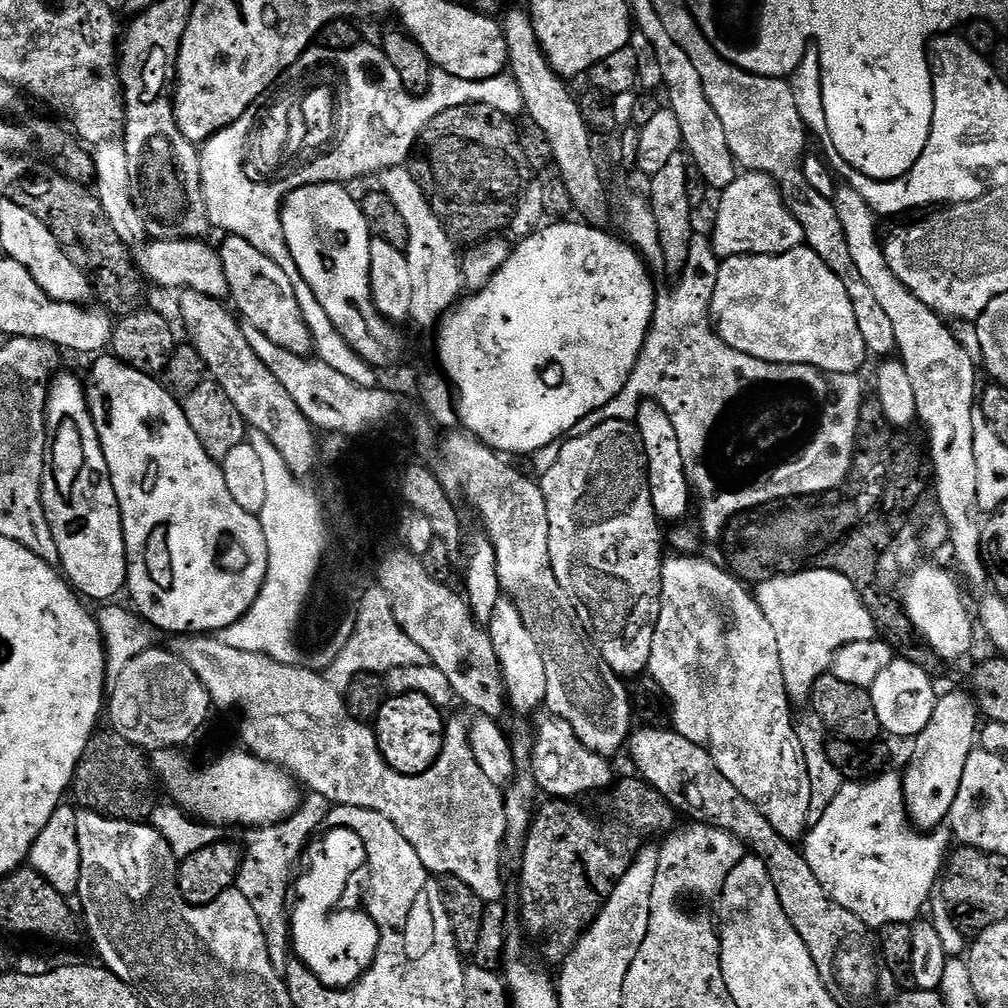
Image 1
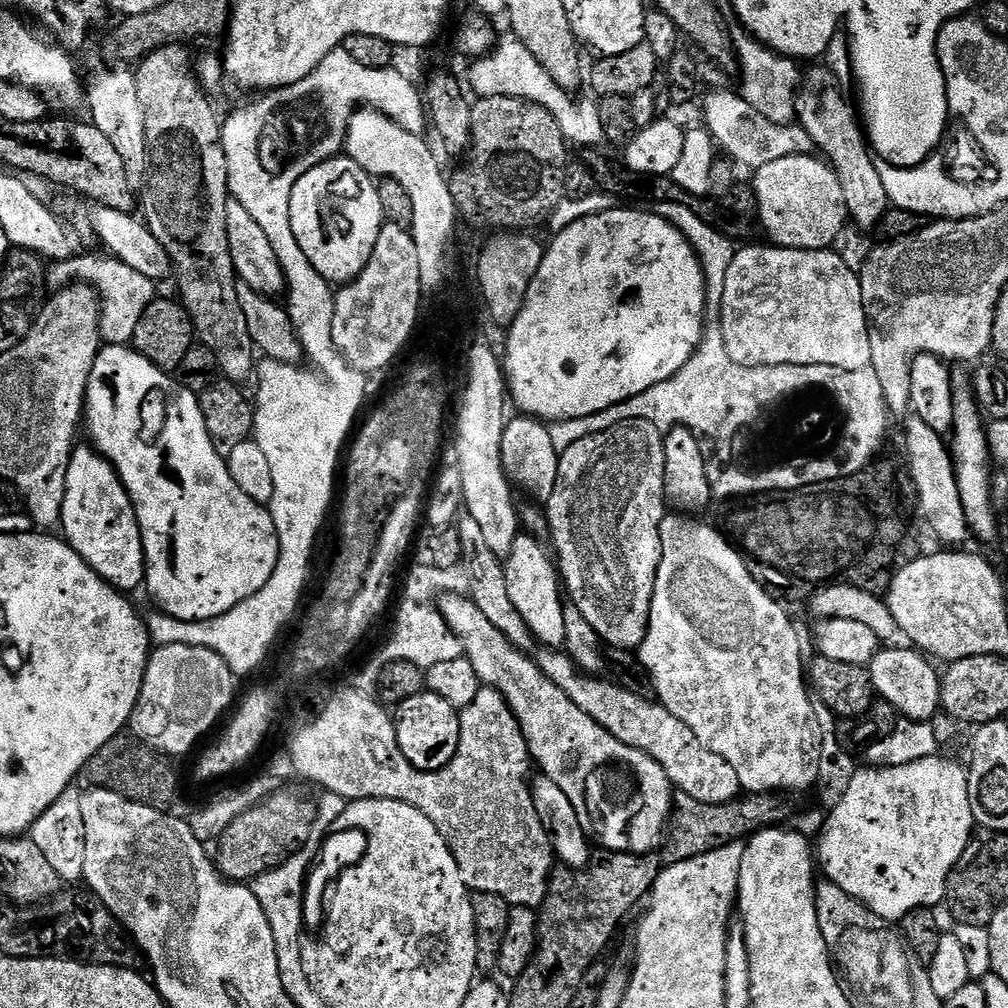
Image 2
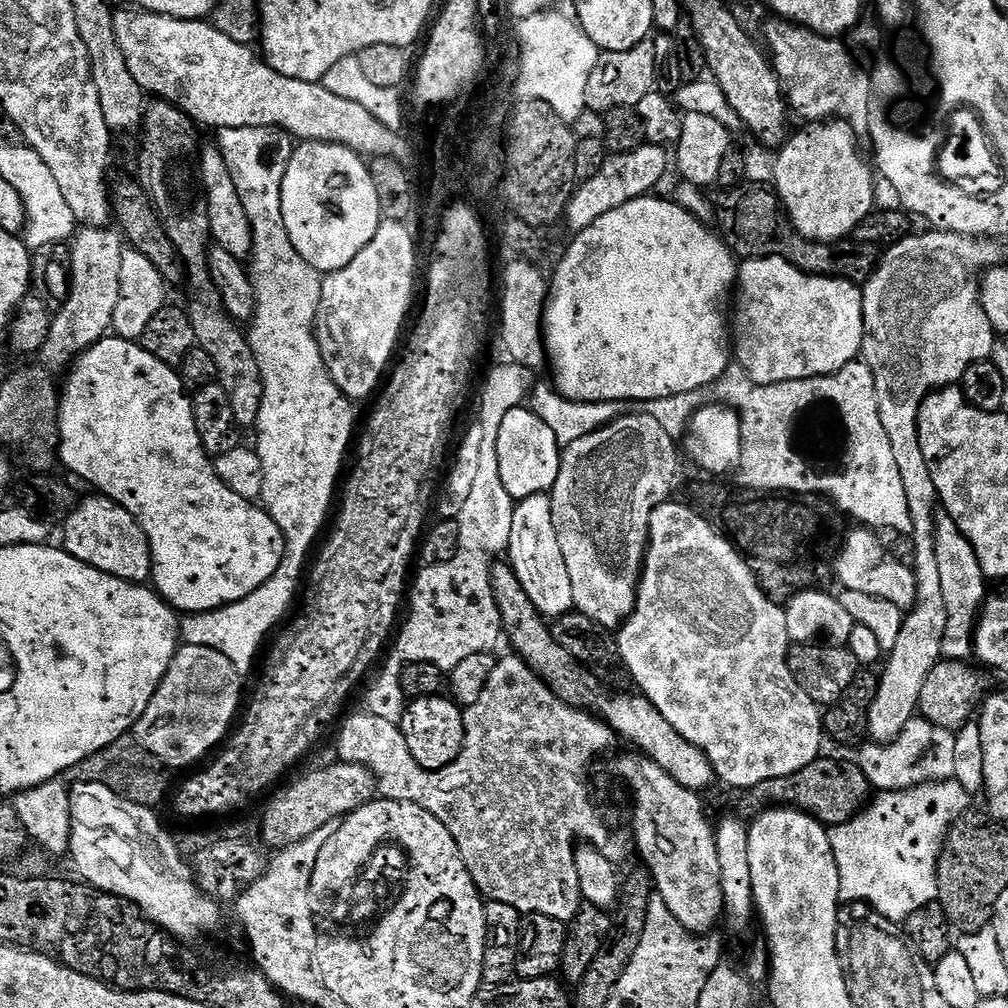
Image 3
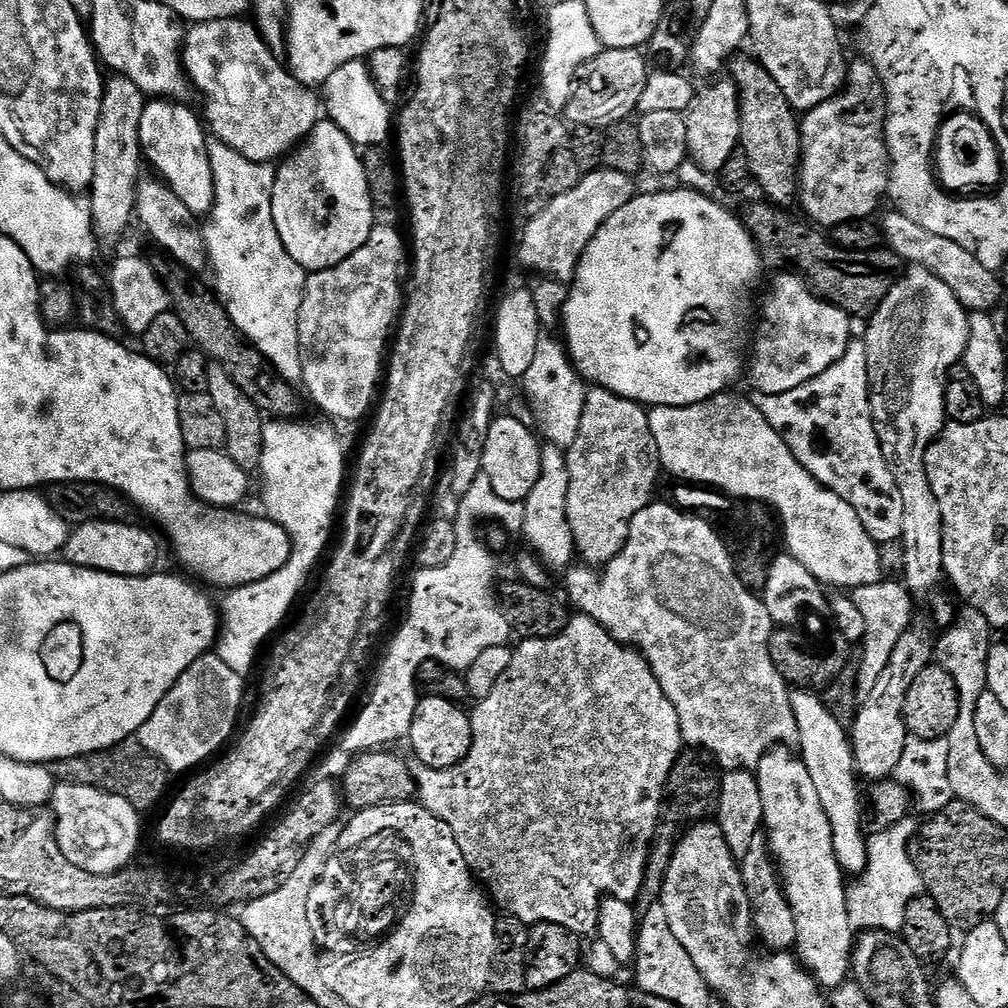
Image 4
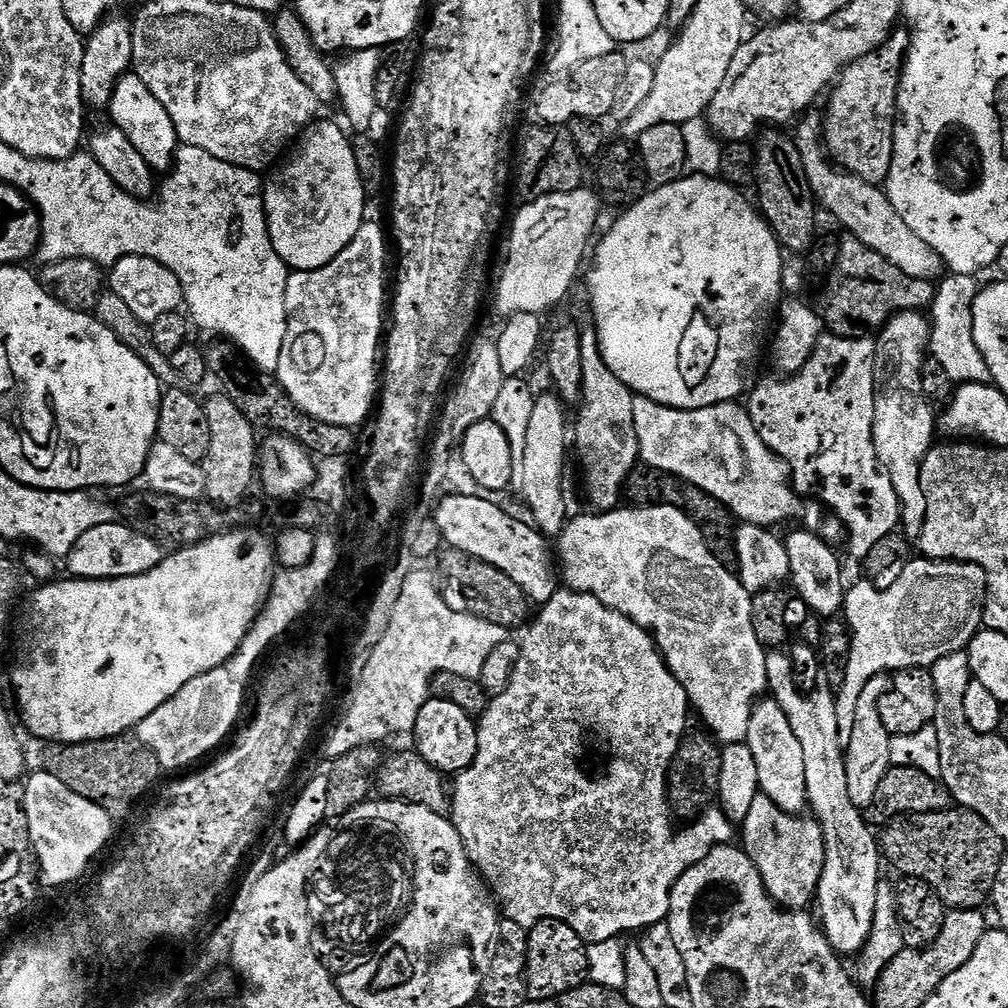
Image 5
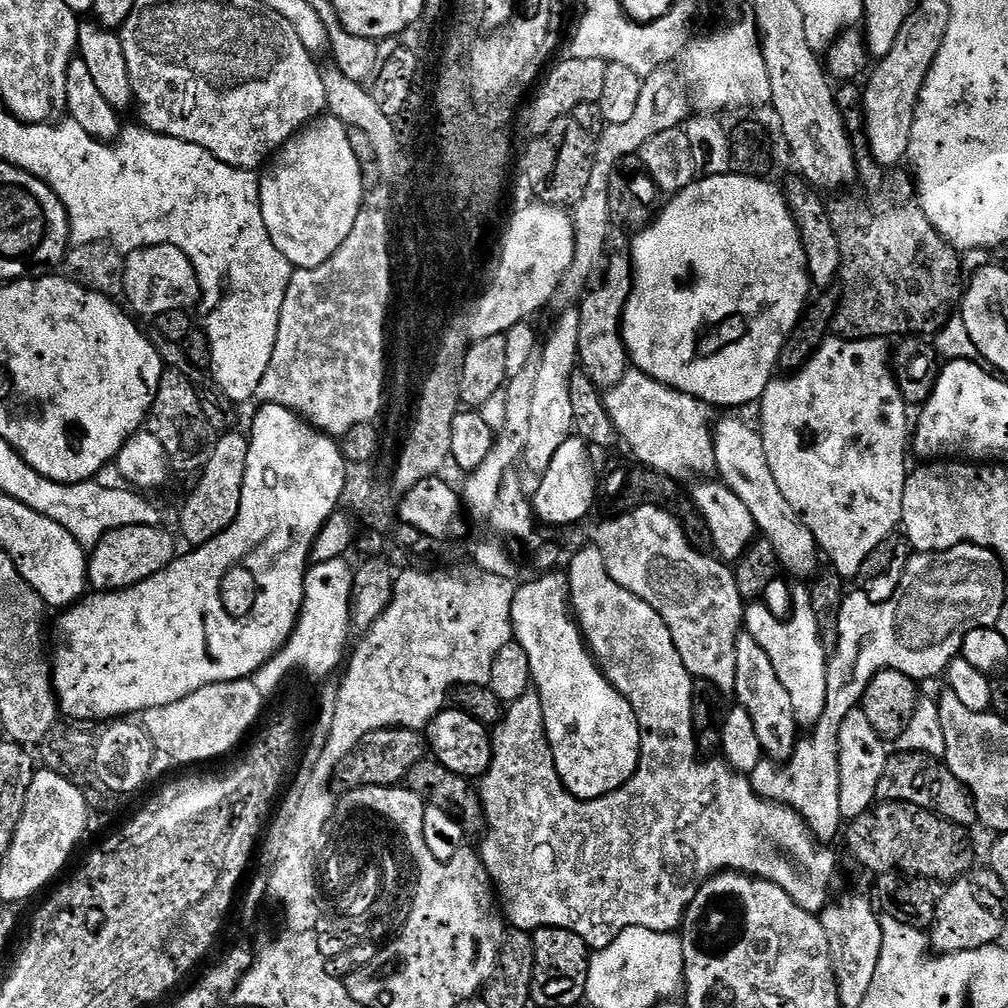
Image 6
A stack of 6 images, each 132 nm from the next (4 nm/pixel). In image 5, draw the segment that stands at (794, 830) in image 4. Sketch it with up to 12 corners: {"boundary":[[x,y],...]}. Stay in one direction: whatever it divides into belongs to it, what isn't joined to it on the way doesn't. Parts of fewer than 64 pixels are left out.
{"boundary":[[776,699],[752,709],[746,743],[761,793],[809,807],[806,758]]}

